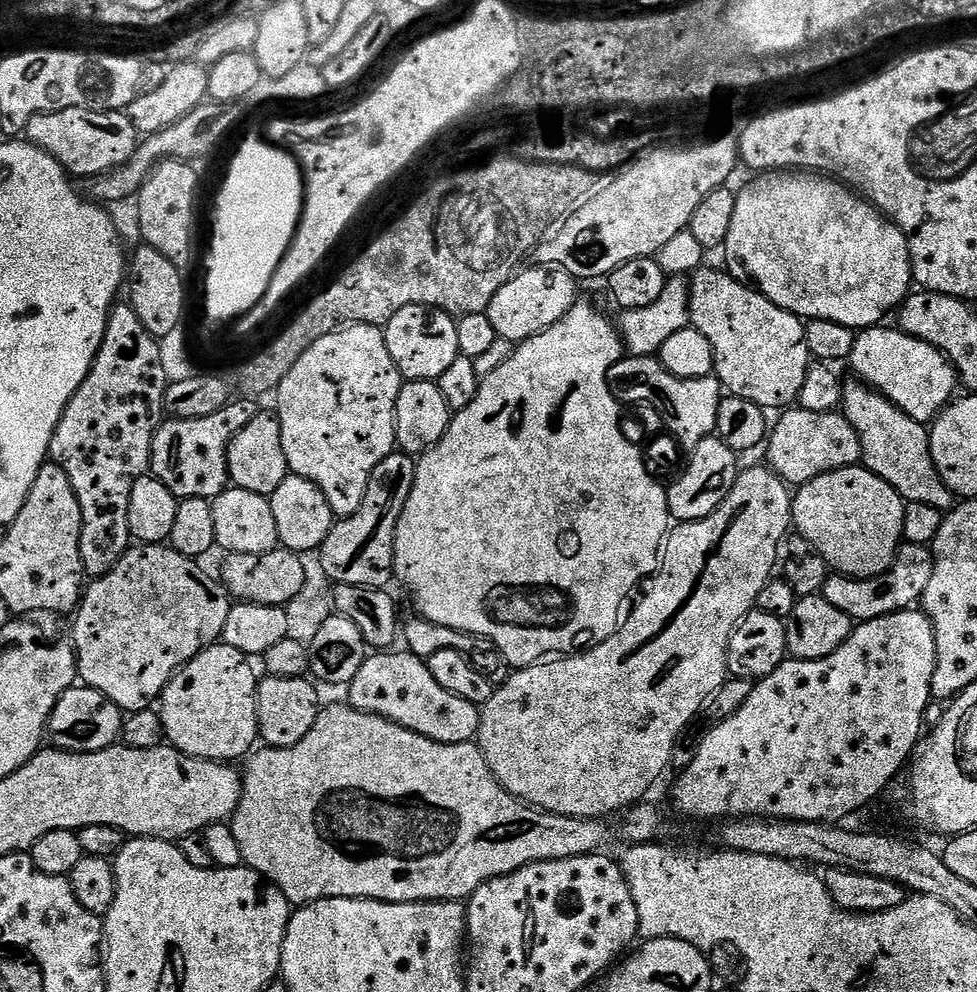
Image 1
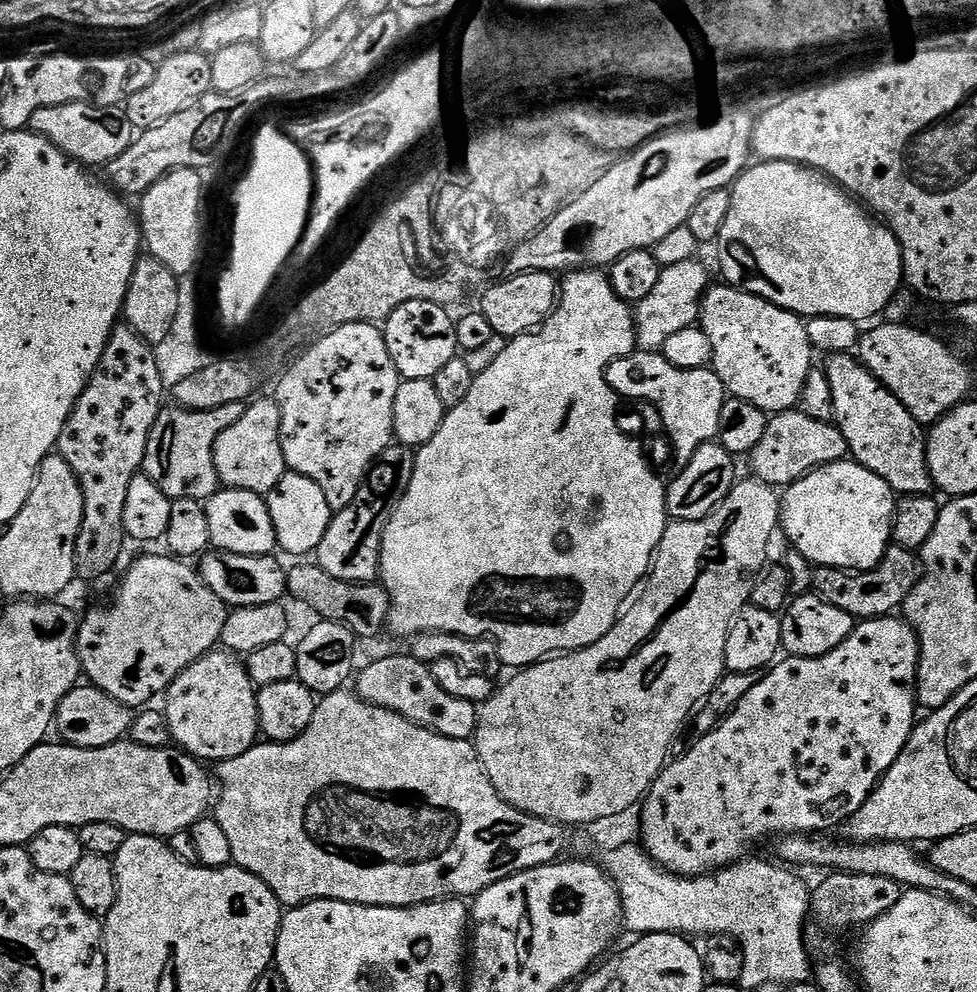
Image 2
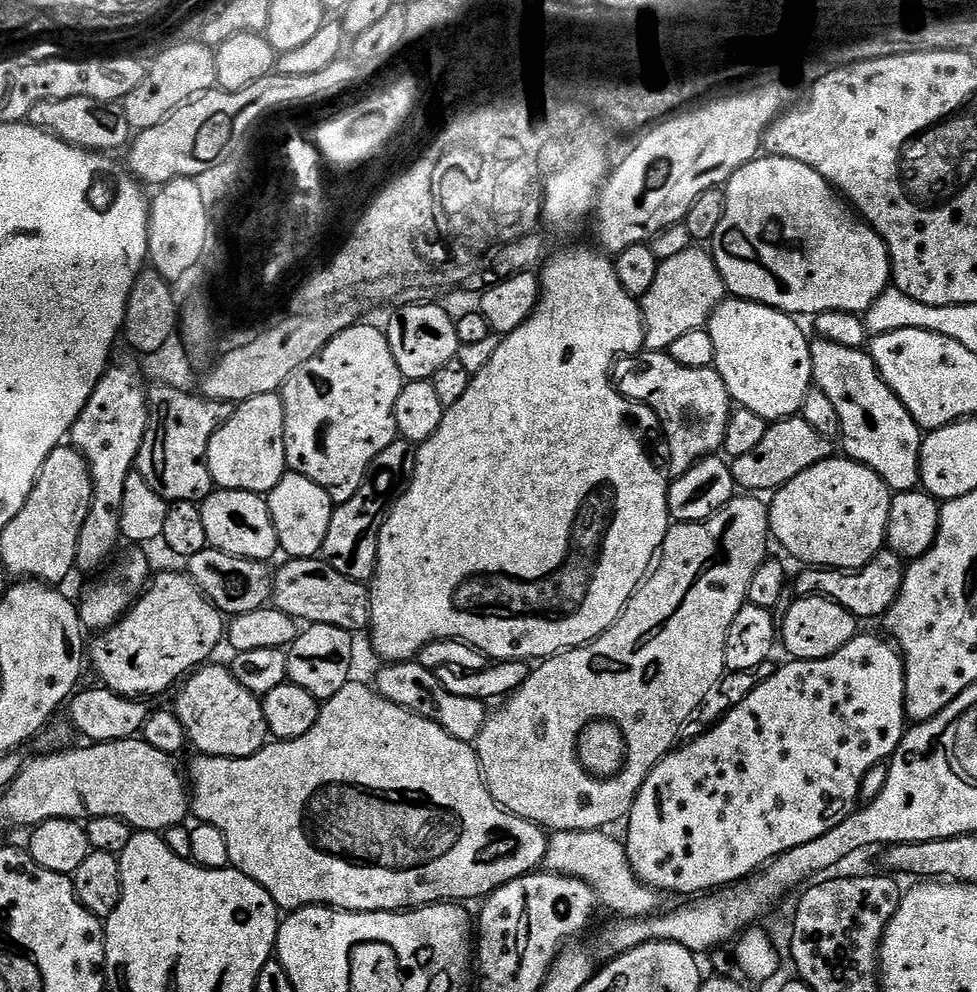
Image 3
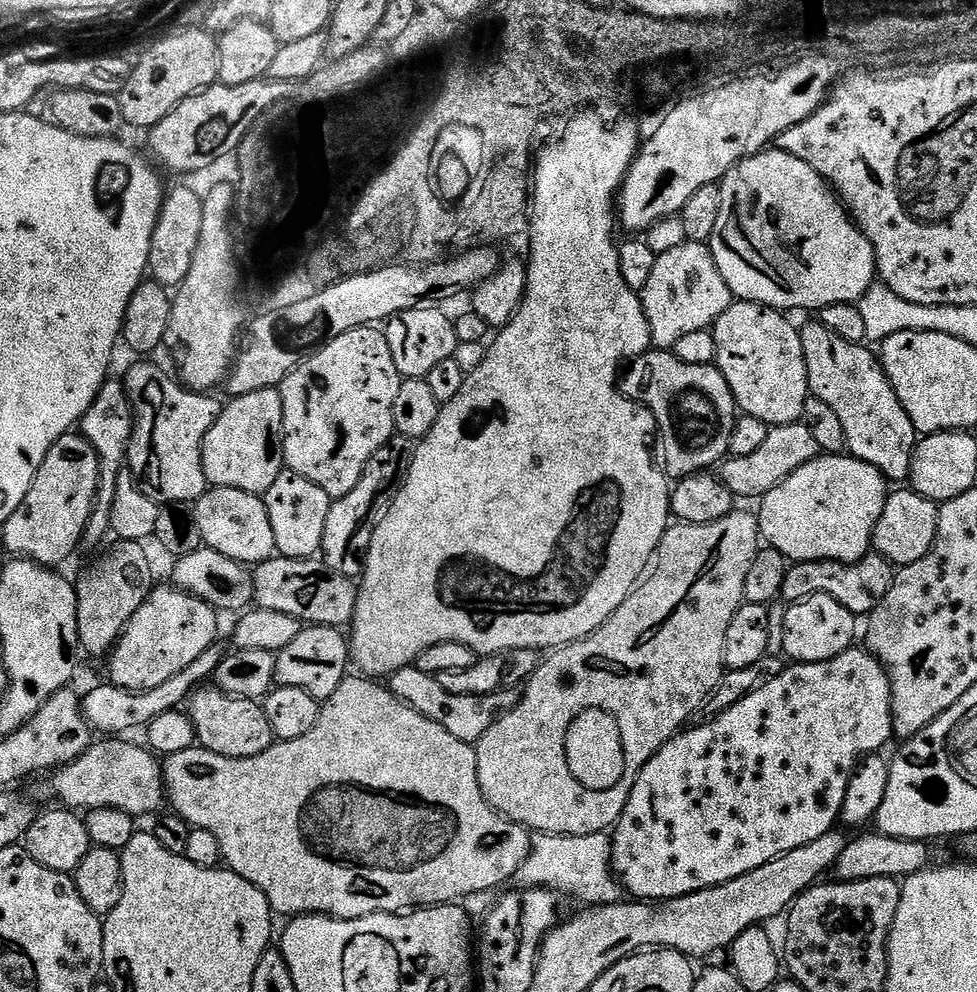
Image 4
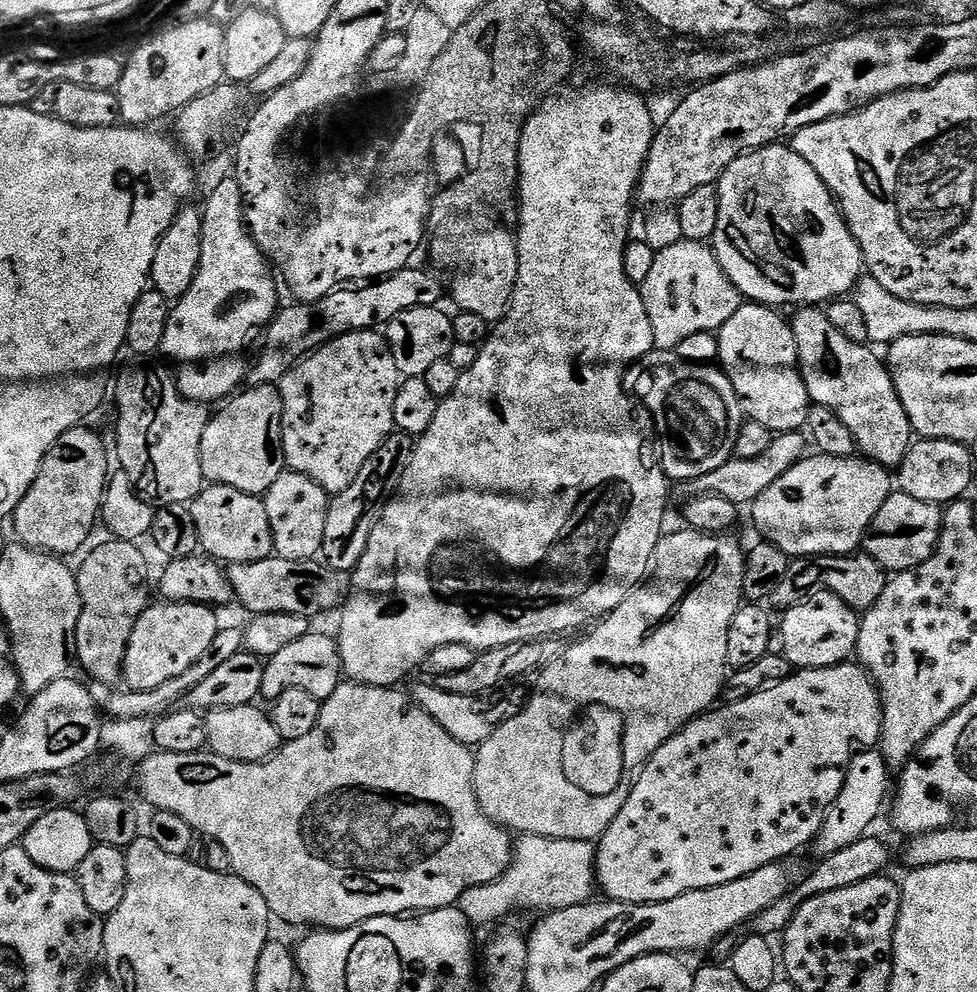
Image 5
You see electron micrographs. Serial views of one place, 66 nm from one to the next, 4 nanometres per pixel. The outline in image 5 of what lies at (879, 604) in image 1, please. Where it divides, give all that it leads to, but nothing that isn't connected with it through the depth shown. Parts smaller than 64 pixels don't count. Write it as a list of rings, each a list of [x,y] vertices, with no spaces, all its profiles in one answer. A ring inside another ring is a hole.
[[[867,554],[802,556],[789,563],[786,578],[778,582],[778,590],[774,590],[770,604],[773,609],[787,610],[800,603],[809,594],[822,591],[842,598],[842,602],[855,608],[857,613],[863,614],[870,606],[874,606],[874,602],[878,602],[882,590],[886,590],[889,579],[889,573],[884,571],[884,567],[874,562],[874,558],[870,558]]]

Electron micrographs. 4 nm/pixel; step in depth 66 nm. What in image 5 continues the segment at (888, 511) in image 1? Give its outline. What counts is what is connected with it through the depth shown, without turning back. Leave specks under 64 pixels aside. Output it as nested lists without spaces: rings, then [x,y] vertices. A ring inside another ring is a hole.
[[[819,454],[809,455],[799,460],[793,468],[786,470],[774,486],[762,490],[750,506],[752,520],[767,543],[778,546],[789,558],[802,556],[851,556],[864,543],[870,522],[874,514],[882,510],[882,502],[892,495],[894,480],[889,469],[874,464],[867,458],[830,458]]]

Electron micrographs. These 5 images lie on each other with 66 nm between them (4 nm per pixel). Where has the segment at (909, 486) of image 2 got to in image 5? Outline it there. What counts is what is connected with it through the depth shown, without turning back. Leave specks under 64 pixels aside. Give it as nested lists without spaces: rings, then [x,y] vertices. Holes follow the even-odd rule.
[[[804,306],[797,312],[800,313],[791,317],[790,323],[809,401],[834,410],[854,434],[857,449],[872,463],[889,470],[899,469],[914,443],[914,433],[887,363],[881,357],[879,360],[868,344],[855,344],[845,338],[826,318],[823,307]]]

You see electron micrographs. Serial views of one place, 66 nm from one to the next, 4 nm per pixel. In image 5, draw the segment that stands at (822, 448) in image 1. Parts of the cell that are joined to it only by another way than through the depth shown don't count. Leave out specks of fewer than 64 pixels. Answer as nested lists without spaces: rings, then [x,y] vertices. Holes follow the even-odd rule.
[[[803,431],[781,432],[773,435],[770,450],[765,450],[758,458],[728,460],[722,466],[718,466],[718,470],[691,481],[690,488],[693,488],[693,493],[696,494],[721,496],[730,498],[730,502],[734,502],[737,506],[751,506],[758,498],[758,494],[762,494],[762,490],[774,486],[774,482],[778,482],[778,478],[782,478],[786,470],[793,468],[799,460],[805,459],[809,451],[807,448],[810,448],[810,444]]]

